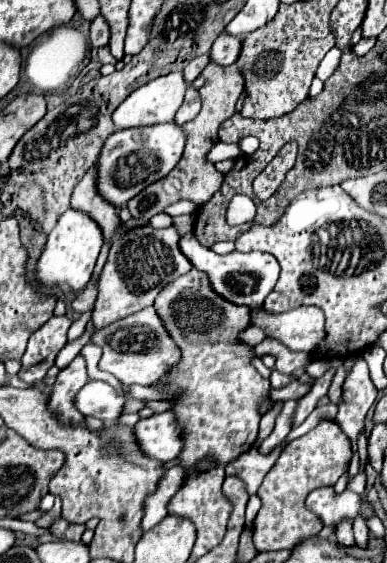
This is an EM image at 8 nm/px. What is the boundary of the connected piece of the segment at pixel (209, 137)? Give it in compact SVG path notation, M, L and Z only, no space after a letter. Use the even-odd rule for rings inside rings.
M209 63L201 73L205 79L205 87L199 89L201 93L201 113L183 125L185 133L187 133L187 145L185 145L185 153L183 159L179 163L179 167L175 167L175 171L171 171L171 175L167 175L165 179L149 185L147 189L143 189L139 195L135 195L129 201L129 211L135 219L145 219L145 217L153 217L157 213L161 213L167 205L179 201L179 199L189 199L193 203L207 203L213 193L221 187L223 183L223 175L215 169L215 165L211 165L207 161L207 153L211 151L211 147L219 141L217 139L217 129L219 125L229 119L233 113L236 113L235 103L237 97L244 88L244 78L241 71L235 65L223 67L217 63Z

